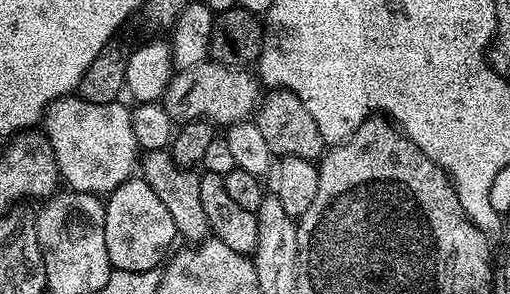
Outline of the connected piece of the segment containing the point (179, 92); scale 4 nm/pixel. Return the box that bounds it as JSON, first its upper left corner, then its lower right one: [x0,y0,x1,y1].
[161,60,261,128]

